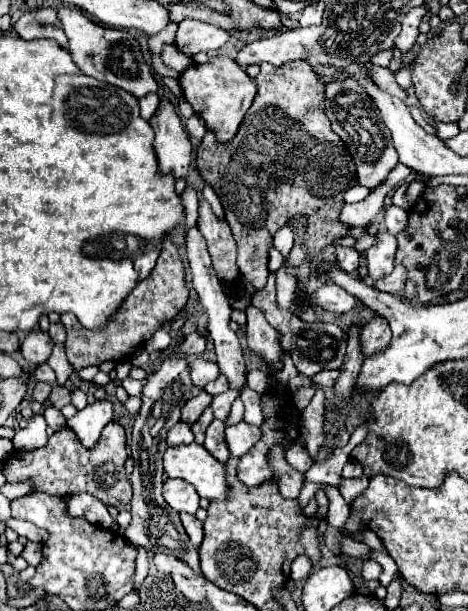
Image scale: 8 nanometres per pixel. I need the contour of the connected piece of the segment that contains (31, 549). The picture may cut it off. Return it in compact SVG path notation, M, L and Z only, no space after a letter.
M28 542L28 544L24 546L22 558L24 558L30 566L38 566L38 562L40 562L40 552L38 552L38 550L40 550L38 546L34 546L32 542Z

